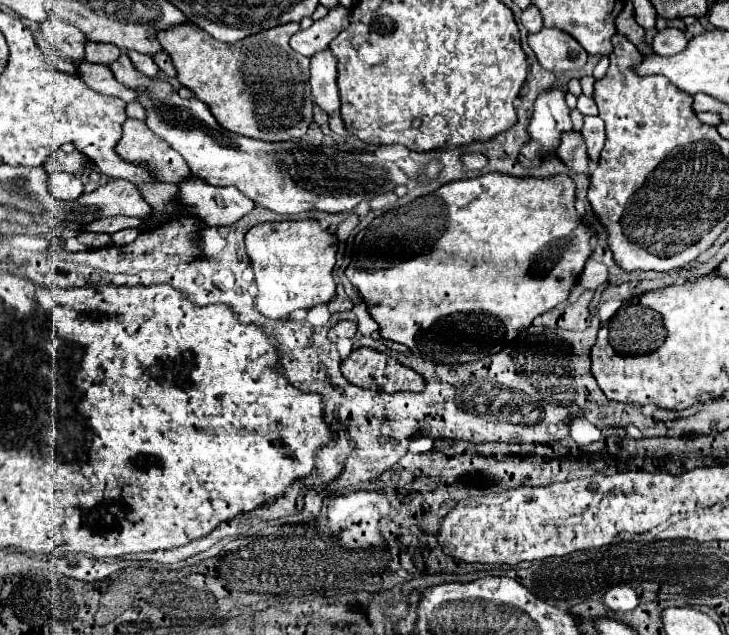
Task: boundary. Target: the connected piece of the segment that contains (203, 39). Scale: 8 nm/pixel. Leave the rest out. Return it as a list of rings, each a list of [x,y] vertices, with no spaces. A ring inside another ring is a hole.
[[[184,23],[184,25],[158,31],[158,39],[164,51],[172,57],[178,69],[180,83],[192,89],[194,95],[210,107],[212,115],[218,119],[218,123],[224,129],[234,131],[244,137],[256,137],[262,141],[298,141],[300,137],[306,135],[308,125],[312,123],[312,95],[308,87],[310,59],[292,51],[288,43],[290,37],[298,29],[300,29],[298,23],[286,23],[286,25],[264,31],[266,37],[258,33],[236,45],[226,45],[226,43],[218,43],[216,39],[212,39],[212,35],[208,35],[200,27],[192,23]]]

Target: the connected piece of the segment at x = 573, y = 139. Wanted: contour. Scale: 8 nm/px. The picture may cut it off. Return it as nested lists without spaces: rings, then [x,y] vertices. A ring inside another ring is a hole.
[[[568,131],[562,135],[562,143],[556,151],[556,157],[572,171],[588,175],[588,155],[584,147],[584,137],[576,131]]]

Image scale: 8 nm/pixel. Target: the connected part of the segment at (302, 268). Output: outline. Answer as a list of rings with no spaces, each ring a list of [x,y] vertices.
[[[314,219],[256,225],[246,233],[246,251],[258,287],[254,307],[264,317],[284,321],[292,311],[328,303],[336,293],[332,269],[338,241]]]

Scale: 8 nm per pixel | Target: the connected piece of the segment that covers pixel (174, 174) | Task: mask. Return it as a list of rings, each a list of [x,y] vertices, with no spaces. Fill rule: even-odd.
[[[128,119],[124,123],[116,151],[132,163],[146,163],[162,183],[182,183],[192,177],[188,163],[178,155],[178,151],[154,135],[144,121]]]

